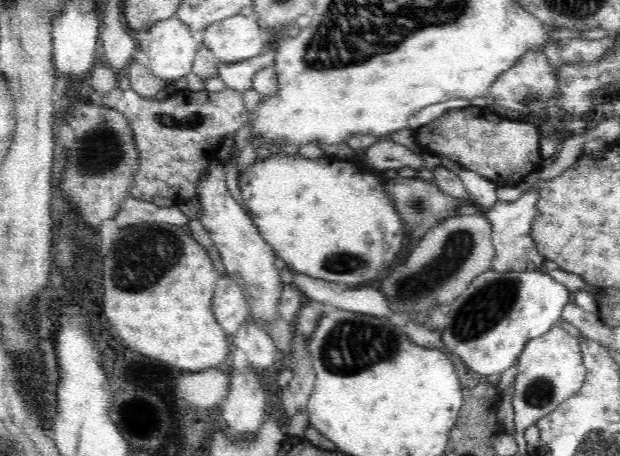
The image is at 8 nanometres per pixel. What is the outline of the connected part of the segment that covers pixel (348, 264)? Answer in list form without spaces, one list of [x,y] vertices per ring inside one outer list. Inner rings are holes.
[[[274,153],[269,155],[269,157],[264,159],[263,157],[251,164],[246,172],[243,172],[238,177],[238,185],[241,192],[241,197],[249,208],[248,214],[253,221],[253,224],[258,228],[260,235],[265,239],[265,242],[274,250],[274,253],[287,263],[287,266],[294,273],[303,273],[307,276],[313,277],[314,279],[324,280],[330,283],[341,284],[345,287],[353,287],[353,285],[361,285],[365,281],[371,281],[379,275],[385,273],[385,269],[389,269],[391,265],[398,264],[398,260],[403,255],[403,249],[406,247],[408,231],[406,226],[399,216],[398,212],[395,210],[390,197],[388,196],[387,184],[377,179],[375,176],[369,173],[368,169],[357,169],[359,161],[355,161],[353,165],[351,163],[343,163],[343,161],[325,161],[319,158],[317,161],[311,159],[305,159],[297,153],[294,156],[289,156],[289,154]]]

